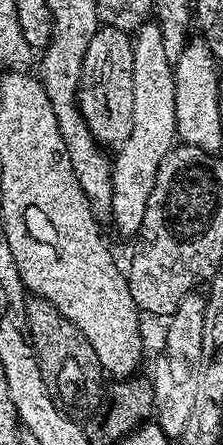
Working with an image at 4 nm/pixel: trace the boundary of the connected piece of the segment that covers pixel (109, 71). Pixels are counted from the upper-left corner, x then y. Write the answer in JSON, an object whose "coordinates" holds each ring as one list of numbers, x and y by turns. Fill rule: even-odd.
{"coordinates":[[109,25,99,26,98,32,92,37,88,45,86,55,94,55,93,62,88,65,88,79,98,83,102,90,102,111,106,114,106,119,89,120,90,132,94,138,103,145,111,143,114,149,121,147,124,141,132,133,132,53,134,44,131,36,125,31,116,29]]}

